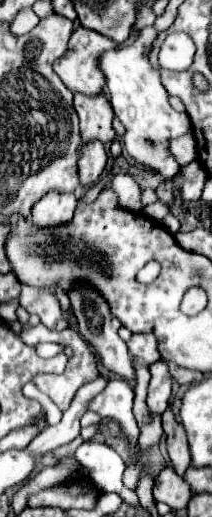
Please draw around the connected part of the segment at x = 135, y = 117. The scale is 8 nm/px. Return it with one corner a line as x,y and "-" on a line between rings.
153,26
145,28
139,38
131,46
119,46
101,56
101,70
109,88
109,102
113,106
115,116
125,126
125,134
121,136
123,150
147,170
155,170
165,178
175,178
179,172
179,164
169,150
169,140
185,134
189,130
189,116
171,108
169,94
161,84
161,74
151,66
145,50
155,42
157,30

